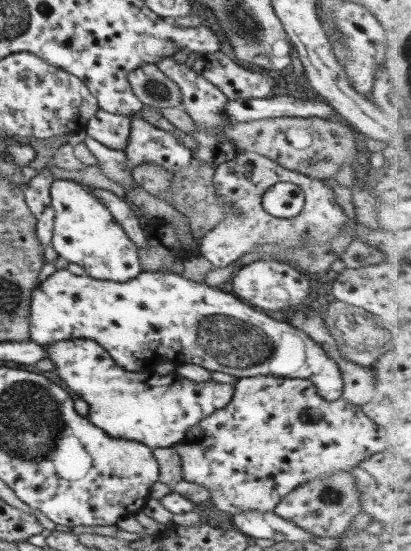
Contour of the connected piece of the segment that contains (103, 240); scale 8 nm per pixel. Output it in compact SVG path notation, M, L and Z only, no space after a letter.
M57 179L51 184L50 199L54 207L53 249L69 263L76 263L85 269L88 277L126 283L141 274L138 247L125 234L105 204L101 204L99 198L95 198L87 187L91 186L69 179Z

